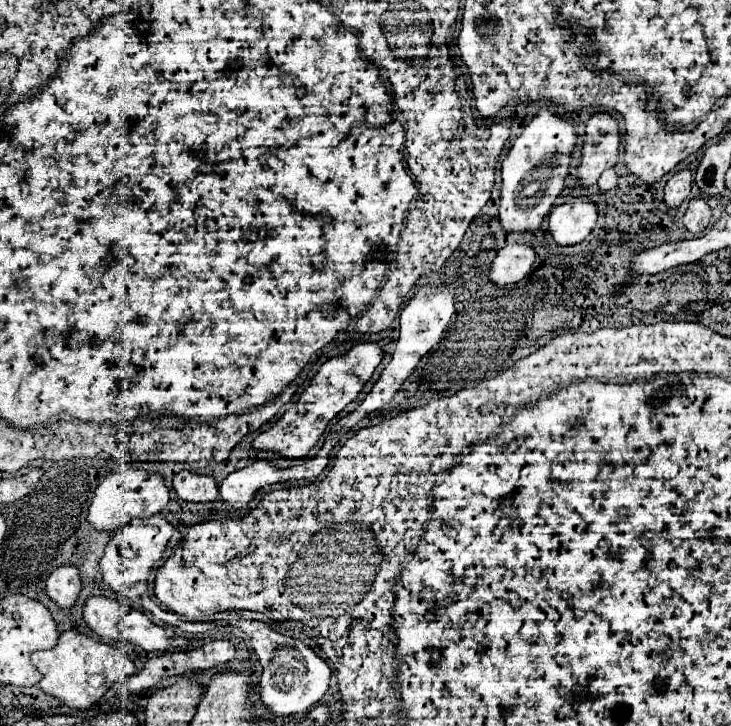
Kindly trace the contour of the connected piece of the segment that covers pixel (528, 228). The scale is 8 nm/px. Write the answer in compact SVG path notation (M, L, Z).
M546 108L532 118L524 132L512 144L508 156L502 160L500 212L498 220L506 232L536 232L542 220L550 214L554 200L564 188L570 168L570 150L574 148L574 124L568 118L558 118Z

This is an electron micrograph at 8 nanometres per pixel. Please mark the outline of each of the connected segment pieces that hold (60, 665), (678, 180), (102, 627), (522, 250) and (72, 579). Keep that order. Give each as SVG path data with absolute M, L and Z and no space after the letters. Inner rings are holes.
M74 630L60 634L58 646L54 646L52 650L42 650L32 654L32 662L44 674L40 688L46 694L64 702L68 708L76 710L92 708L112 684L124 682L136 672L134 662L128 656L124 656L118 648L82 636Z
M682 170L674 176L670 176L670 180L664 186L664 202L668 208L678 208L690 194L690 186L692 186L692 174L690 170Z
M104 596L88 598L84 604L84 620L92 632L96 632L104 640L120 642L124 640L120 632L120 620L128 614L130 608L122 606L120 602Z
M508 244L492 260L488 278L498 288L518 284L530 272L534 258L536 258L536 254L534 254L532 246Z
M60 566L46 580L46 594L58 608L72 608L80 594L80 574L76 566Z

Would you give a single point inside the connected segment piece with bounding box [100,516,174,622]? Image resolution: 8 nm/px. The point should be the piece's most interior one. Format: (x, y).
(131, 554)

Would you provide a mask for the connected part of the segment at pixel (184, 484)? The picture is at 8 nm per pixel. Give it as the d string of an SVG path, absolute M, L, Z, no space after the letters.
M182 470L176 474L172 482L176 494L180 500L186 502L214 502L218 500L218 486L212 476L192 474L188 470Z

